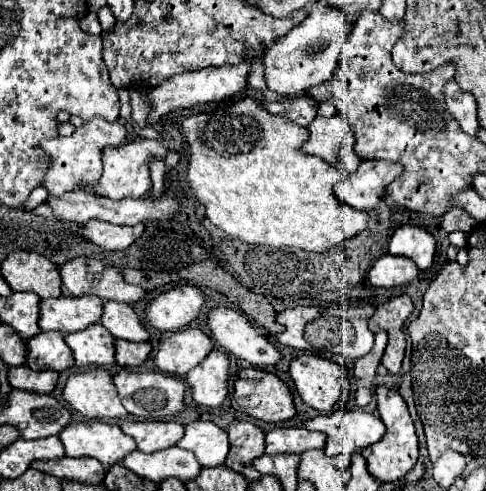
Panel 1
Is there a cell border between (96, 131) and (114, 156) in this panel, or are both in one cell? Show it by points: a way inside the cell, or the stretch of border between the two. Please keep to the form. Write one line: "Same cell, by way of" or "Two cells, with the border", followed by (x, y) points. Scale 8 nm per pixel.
Two cells, with the border (84, 188), (84, 184), (94, 185), (101, 178), (103, 172), (102, 152), (104, 148), (108, 146), (119, 147), (119, 145), (124, 144), (127, 140)

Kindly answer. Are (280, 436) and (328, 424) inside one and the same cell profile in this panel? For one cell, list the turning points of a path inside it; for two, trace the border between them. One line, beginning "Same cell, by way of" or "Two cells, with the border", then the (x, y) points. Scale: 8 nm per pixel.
Two cells, with the border (305, 426), (307, 429), (310, 429), (311, 431), (322, 431), (323, 433), (327, 434), (327, 440), (325, 443), (325, 448), (323, 450)

